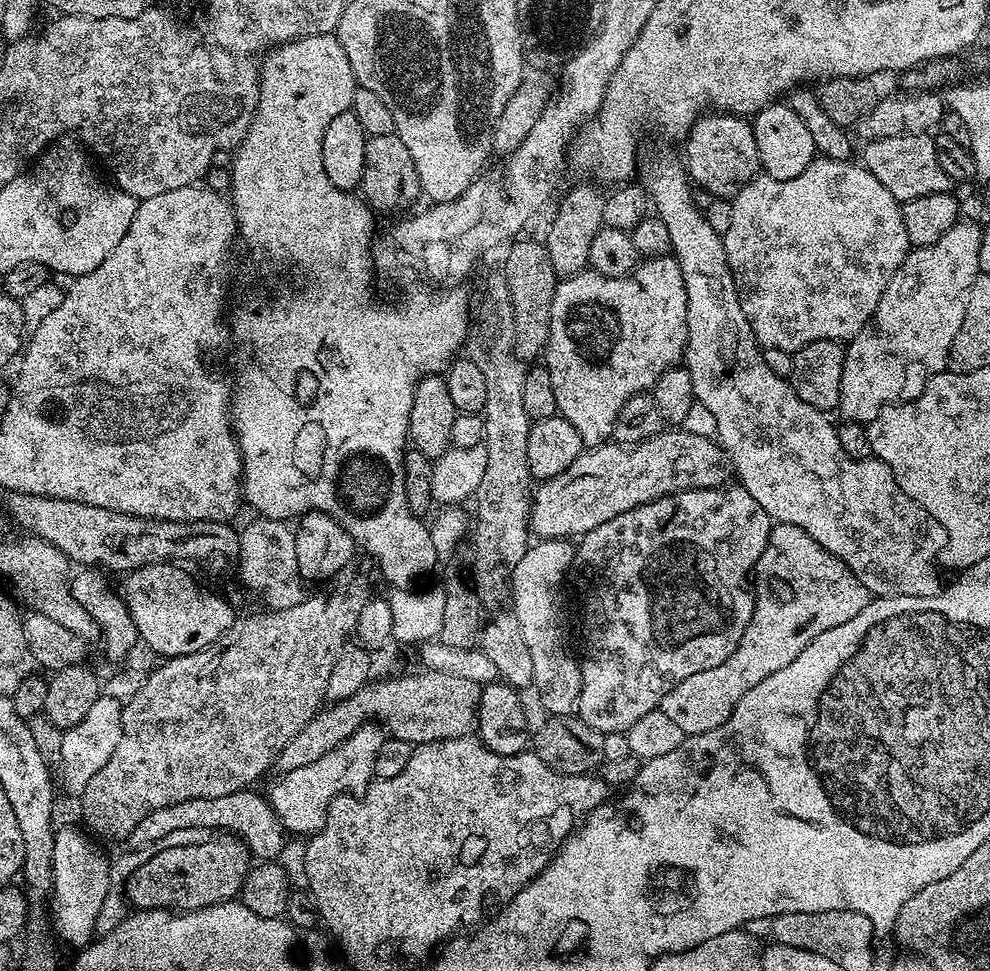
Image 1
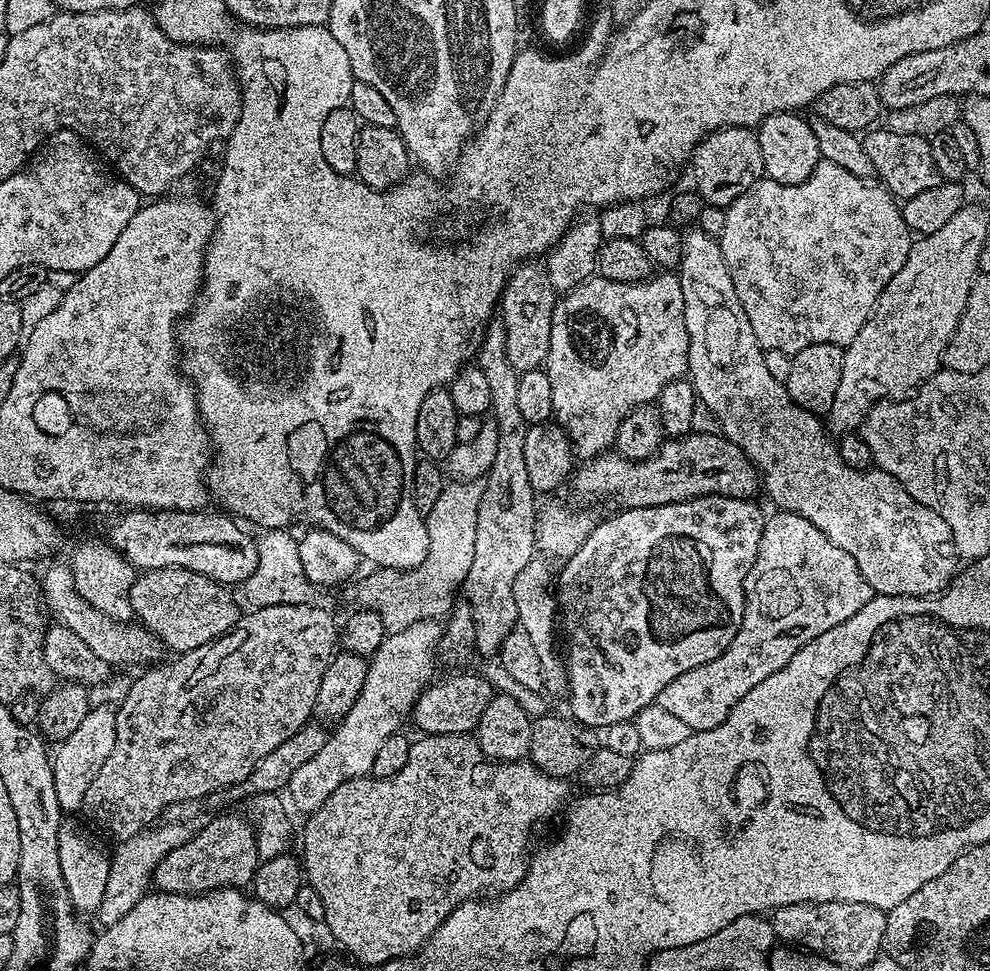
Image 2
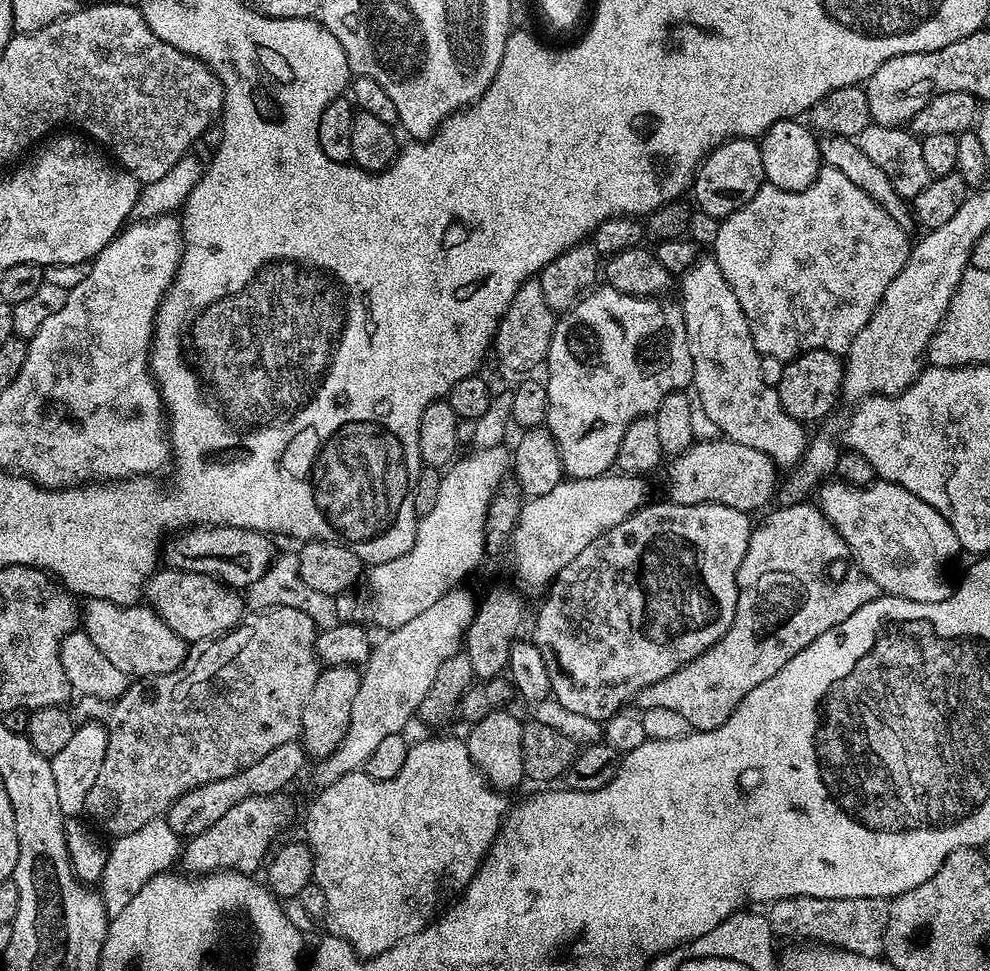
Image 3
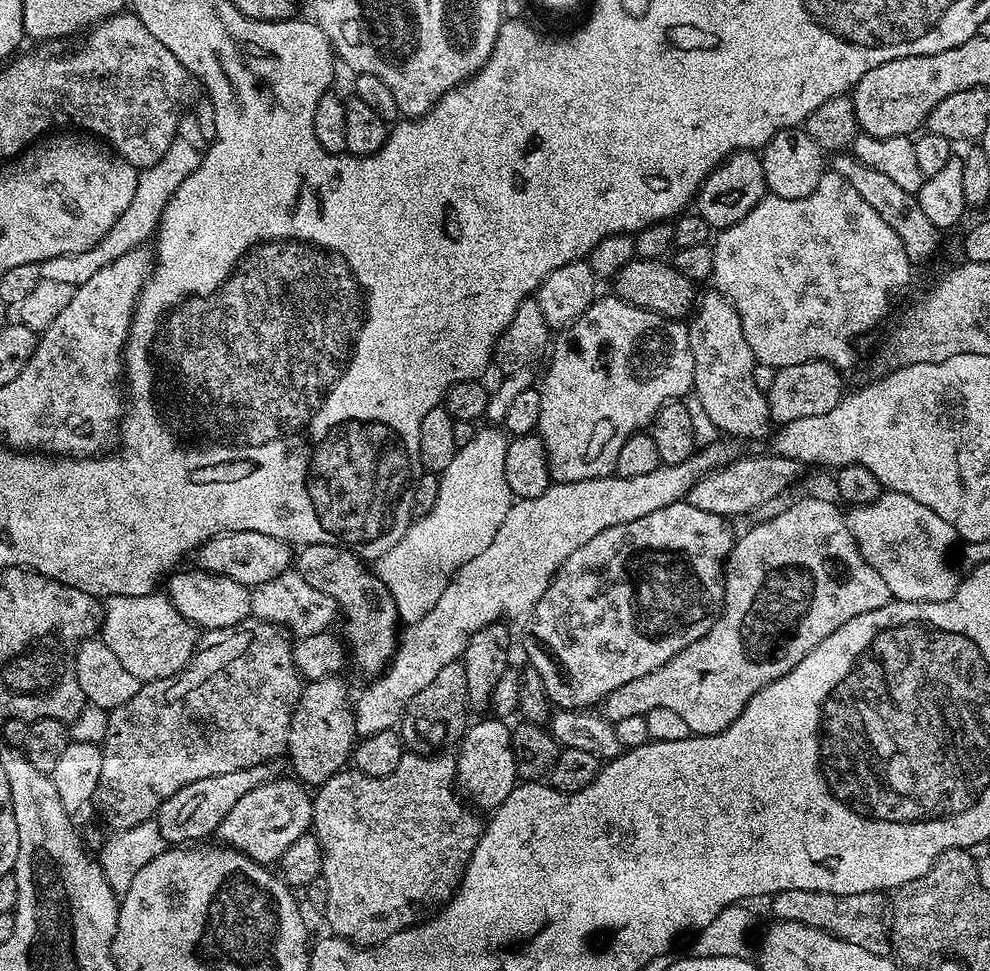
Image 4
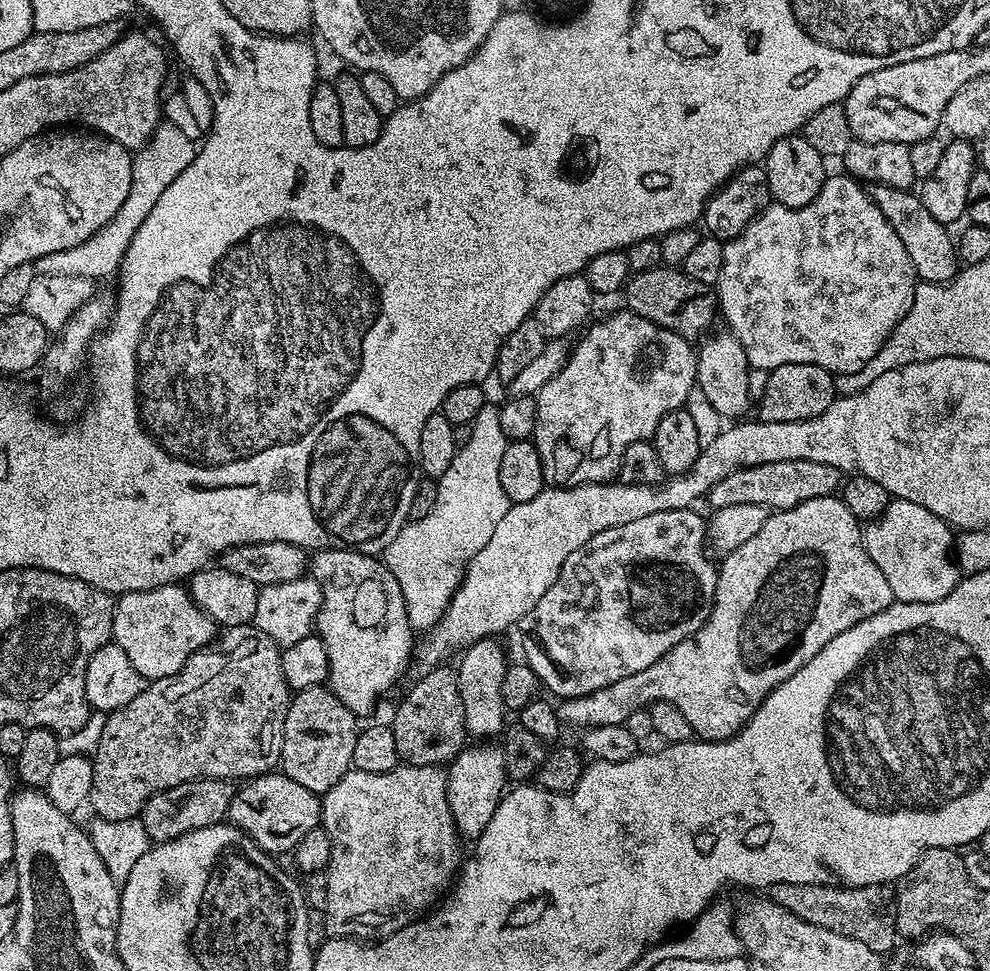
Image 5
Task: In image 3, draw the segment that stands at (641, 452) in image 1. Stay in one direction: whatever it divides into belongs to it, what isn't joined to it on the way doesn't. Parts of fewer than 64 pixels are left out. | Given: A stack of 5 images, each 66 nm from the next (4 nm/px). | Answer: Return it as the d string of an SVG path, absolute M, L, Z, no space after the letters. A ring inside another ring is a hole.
M727 438L702 440L693 443L680 456L671 461L668 468L668 496L674 504L721 504L734 506L749 514L776 495L778 465L776 461L754 446L739 444Z

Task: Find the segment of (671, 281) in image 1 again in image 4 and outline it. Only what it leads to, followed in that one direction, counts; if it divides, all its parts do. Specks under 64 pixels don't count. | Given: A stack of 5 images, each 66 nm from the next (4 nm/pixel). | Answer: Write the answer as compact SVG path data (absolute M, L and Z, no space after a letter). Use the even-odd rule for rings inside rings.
M609 294L609 296L601 295L596 299L582 314L582 318L575 320L573 324L563 329L557 336L560 337L557 340L555 337L550 348L552 365L549 366L548 373L544 376L544 384L539 385L540 397L542 398L542 414L538 418L538 435L540 441L546 446L548 469L552 479L557 484L565 484L566 482L582 482L583 480L593 480L594 478L613 475L618 462L618 454L621 452L623 444L626 443L626 438L630 438L638 430L647 429L662 405L679 401L693 391L694 354L690 350L688 329L681 321L668 320L657 312L642 310L638 306L630 306L619 296Z

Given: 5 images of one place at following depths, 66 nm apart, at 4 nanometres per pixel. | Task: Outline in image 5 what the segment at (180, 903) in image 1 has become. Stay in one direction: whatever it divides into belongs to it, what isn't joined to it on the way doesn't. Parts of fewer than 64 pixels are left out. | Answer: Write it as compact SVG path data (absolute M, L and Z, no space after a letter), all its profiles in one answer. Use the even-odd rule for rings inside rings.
M273 770L241 783L235 789L227 819L241 828L263 852L291 853L310 830L321 827L322 800L317 793L306 790L283 771Z

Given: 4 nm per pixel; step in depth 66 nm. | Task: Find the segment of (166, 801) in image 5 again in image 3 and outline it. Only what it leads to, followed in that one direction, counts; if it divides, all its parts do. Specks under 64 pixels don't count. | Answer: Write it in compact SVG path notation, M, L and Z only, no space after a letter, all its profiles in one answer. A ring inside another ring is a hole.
M299 739L282 742L278 750L270 750L266 758L254 762L246 770L238 770L238 774L230 774L230 778L218 778L218 782L208 782L206 786L198 786L178 798L166 813L168 825L182 838L191 838L210 830L218 818L223 818L238 802L246 802L246 798L274 796L283 793L284 787L304 768L306 753Z

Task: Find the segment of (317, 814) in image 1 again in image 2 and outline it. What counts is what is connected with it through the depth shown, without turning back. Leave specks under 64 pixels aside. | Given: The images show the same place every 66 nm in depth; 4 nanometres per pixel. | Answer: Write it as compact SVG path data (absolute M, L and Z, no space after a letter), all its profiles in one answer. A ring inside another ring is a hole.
M420 620L406 630L398 630L385 635L382 646L368 660L366 686L354 706L339 721L340 724L325 739L322 750L305 762L290 778L286 789L291 807L303 814L310 814L342 786L342 782L367 777L374 766L374 754L386 743L386 738L401 731L400 723L406 720L416 705L426 685L433 679L432 663L438 653L441 625L436 620Z

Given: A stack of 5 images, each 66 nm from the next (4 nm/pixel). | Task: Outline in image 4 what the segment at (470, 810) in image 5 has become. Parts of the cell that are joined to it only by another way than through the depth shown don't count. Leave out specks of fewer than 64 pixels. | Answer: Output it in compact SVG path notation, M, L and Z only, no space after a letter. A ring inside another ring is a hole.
M487 718L467 725L467 731L459 741L456 758L456 783L463 799L473 809L488 808L495 810L510 798L517 786L518 777L514 766L512 749L512 728L503 719Z

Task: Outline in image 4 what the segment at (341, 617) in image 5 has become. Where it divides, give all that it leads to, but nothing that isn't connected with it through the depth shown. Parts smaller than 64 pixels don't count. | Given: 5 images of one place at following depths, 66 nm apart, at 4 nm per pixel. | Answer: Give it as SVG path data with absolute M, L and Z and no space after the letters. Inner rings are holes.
M306 544L299 549L298 555L294 560L295 571L300 573L302 578L317 587L318 590L325 592L334 598L339 604L339 615L344 618L343 639L350 649L350 660L357 664L368 678L375 678L388 667L392 656L396 652L398 643L398 621L400 615L394 606L394 598L390 590L383 582L376 577L375 571L364 572L365 561L356 553L348 551L347 548L339 548L337 544Z

